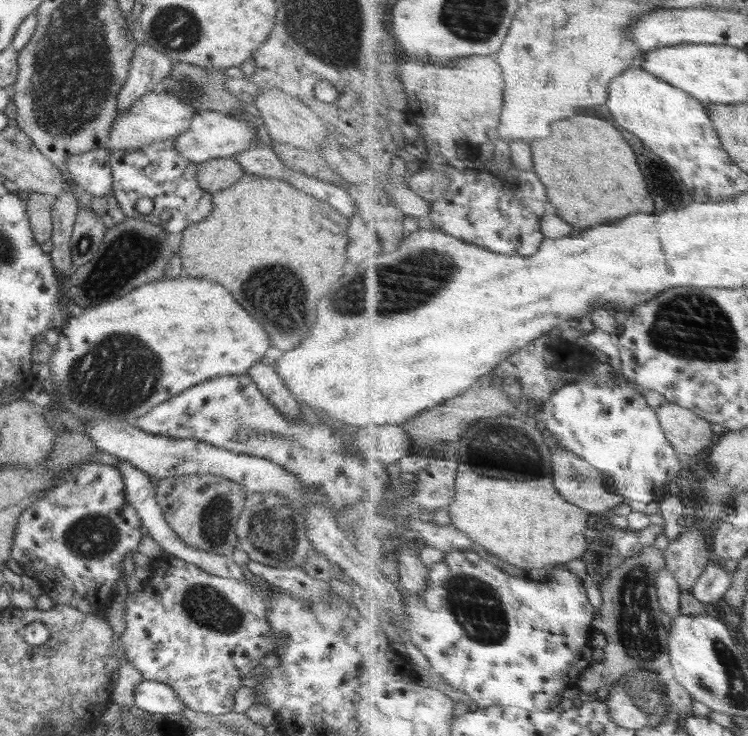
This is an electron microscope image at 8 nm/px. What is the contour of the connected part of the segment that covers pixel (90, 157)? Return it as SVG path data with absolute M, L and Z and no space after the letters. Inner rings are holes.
M96 149L67 156L65 164L72 181L96 197L113 192L109 154L106 149Z

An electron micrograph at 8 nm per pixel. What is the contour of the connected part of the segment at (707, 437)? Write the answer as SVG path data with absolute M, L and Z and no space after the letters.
M666 402L658 408L659 419L671 443L687 455L700 454L712 446L716 433L712 421L678 403Z

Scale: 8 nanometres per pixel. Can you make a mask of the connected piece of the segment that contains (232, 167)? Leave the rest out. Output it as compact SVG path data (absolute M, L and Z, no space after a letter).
M232 157L211 159L195 168L200 188L211 194L232 186L245 172Z

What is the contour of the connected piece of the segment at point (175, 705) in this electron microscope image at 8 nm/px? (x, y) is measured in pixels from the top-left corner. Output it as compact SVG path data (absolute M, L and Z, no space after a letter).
M142 679L134 689L134 696L134 704L146 713L183 714L186 708L176 692L160 681Z

